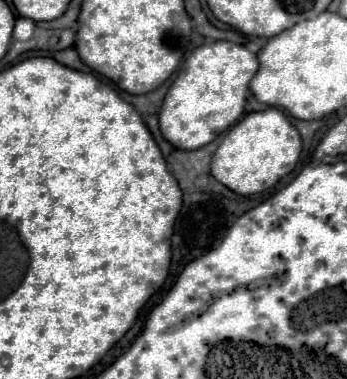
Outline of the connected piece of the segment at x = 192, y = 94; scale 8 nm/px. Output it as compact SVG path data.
M231 41L203 43L183 61L159 113L163 137L177 149L199 149L217 139L245 113L249 81L259 69L257 55Z

